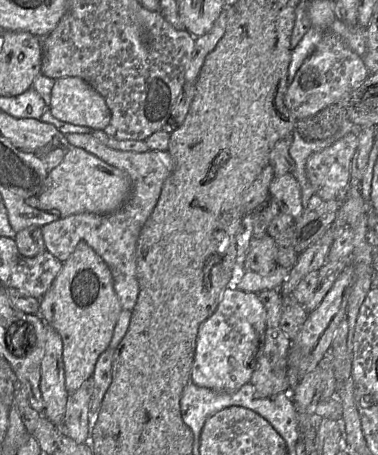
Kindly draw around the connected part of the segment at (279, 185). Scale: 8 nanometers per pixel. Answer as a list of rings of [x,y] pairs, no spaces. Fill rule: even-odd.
[[[293,174],[274,177],[269,186],[269,196],[277,202],[281,213],[290,215],[295,221],[305,211],[301,188]]]

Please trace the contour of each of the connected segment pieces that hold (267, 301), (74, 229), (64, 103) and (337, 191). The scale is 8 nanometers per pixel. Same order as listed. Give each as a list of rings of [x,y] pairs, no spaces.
[[[263,290],[257,295],[266,310],[266,326],[262,345],[255,358],[250,382],[254,386],[256,398],[267,398],[291,391],[287,377],[287,355],[291,341],[279,326],[282,303],[282,295],[279,290]]]
[[[71,133],[66,135],[66,139],[71,145],[125,172],[131,181],[130,194],[116,211],[103,215],[75,214],[41,227],[46,251],[61,263],[70,257],[80,242],[85,242],[108,266],[113,278],[113,287],[121,305],[121,311],[108,346],[108,348],[116,349],[127,332],[132,310],[139,294],[136,276],[137,241],[144,224],[157,205],[164,182],[174,170],[174,161],[167,151],[149,150],[134,153],[113,150],[90,134]]]
[[[79,77],[55,80],[48,105],[58,120],[94,130],[104,130],[111,119],[105,99]]]
[[[349,133],[331,146],[309,156],[305,171],[314,194],[324,202],[345,199],[358,133]]]

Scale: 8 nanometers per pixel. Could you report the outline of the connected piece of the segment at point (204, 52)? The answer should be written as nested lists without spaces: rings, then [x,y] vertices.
[[[226,6],[214,21],[212,28],[204,35],[195,37],[194,50],[185,71],[185,83],[197,80],[206,56],[216,47],[223,37],[228,23]]]

